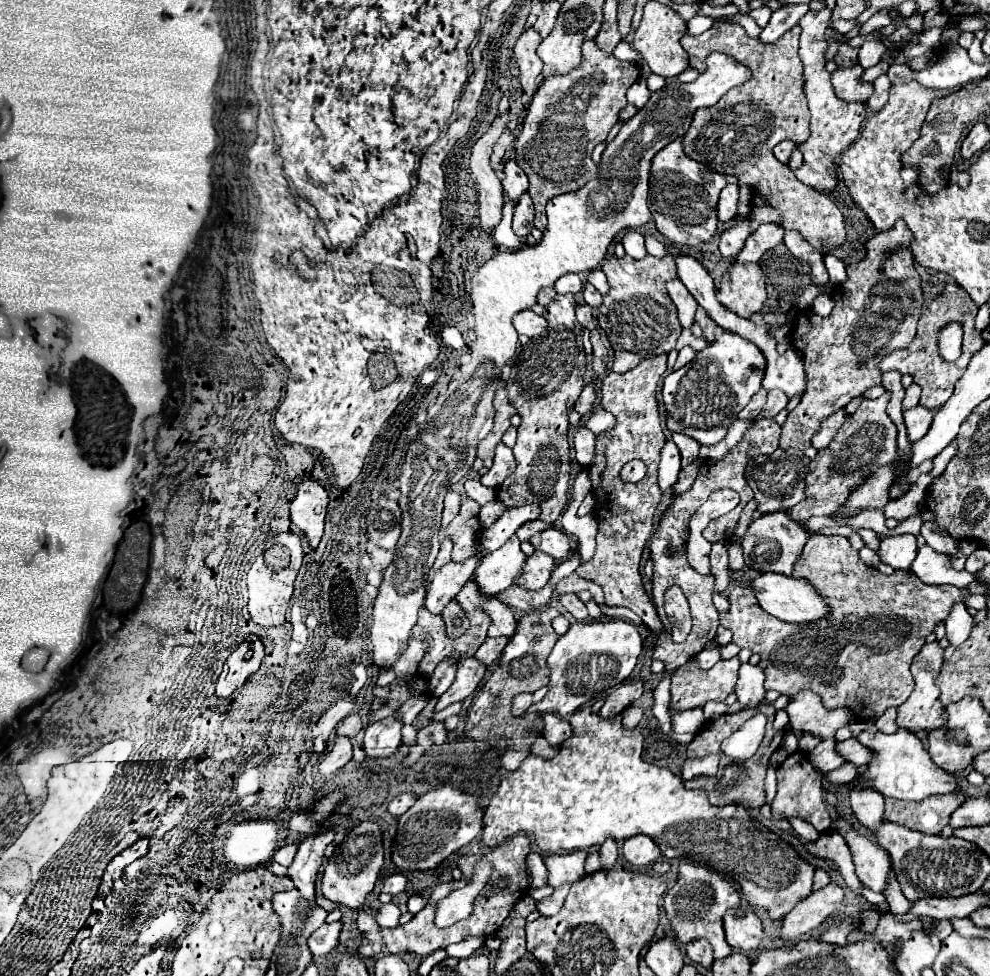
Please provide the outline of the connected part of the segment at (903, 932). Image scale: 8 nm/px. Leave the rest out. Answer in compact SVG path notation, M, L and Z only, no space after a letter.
M889 913L883 915L873 931L873 935L879 939L879 943L885 945L895 945L899 939L907 939L913 931L923 929L919 919L913 919L911 923L897 923Z

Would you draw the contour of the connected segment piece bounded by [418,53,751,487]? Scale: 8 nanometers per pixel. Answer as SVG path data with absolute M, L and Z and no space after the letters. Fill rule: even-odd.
M711 53L707 57L707 71L699 75L695 81L671 83L671 85L665 85L661 91L651 93L651 99L647 101L647 105L639 109L633 119L623 123L617 137L611 143L607 143L601 155L597 179L589 181L579 191L563 193L547 201L547 229L543 231L541 241L525 249L497 253L477 271L471 279L472 288L469 290L471 312L475 321L469 321L465 325L465 335L461 335L461 339L465 341L463 347L467 347L467 355L469 355L467 361L463 363L460 357L457 369L446 369L447 362L448 366L451 363L447 361L447 357L443 357L442 363L439 356L429 366L430 369L441 368L441 371L436 382L430 387L428 395L423 399L423 402L428 405L427 418L424 423L418 425L419 429L423 432L435 433L452 425L454 417L457 417L458 424L467 425L463 429L463 437L460 426L457 426L449 437L450 444L447 453L445 450L441 453L443 465L439 471L435 471L435 485L451 487L451 484L461 481L469 473L472 463L477 458L475 449L477 443L481 441L481 437L488 435L493 427L493 417L495 417L493 397L498 386L499 373L501 373L501 367L515 355L515 349L517 349L517 331L511 323L513 315L523 309L533 307L537 303L535 297L541 291L541 287L555 285L555 281L561 275L589 273L597 269L601 261L605 259L607 247L611 245L613 237L619 231L637 229L653 219L647 207L647 191L649 191L647 179L649 179L651 159L655 157L655 153L661 151L667 143L685 135L685 131L691 125L691 117L699 107L715 105L729 89L745 83L749 77L751 77L751 71L743 63L723 53ZM458 370L461 371L461 383L455 384L452 381L457 379L455 372Z

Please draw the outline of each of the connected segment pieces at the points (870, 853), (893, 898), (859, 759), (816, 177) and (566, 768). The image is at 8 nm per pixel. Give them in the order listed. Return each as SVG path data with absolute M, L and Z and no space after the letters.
M837 817L835 825L837 825L835 831L841 833L841 837L845 839L845 843L851 849L855 873L859 875L859 879L867 887L871 887L873 891L881 893L883 887L887 885L887 873L889 873L889 867L891 867L887 851L879 849L879 845L875 845L873 841L869 841L863 835L859 835L853 829L853 825L849 825L845 821L845 817Z
M891 867L891 873L889 873L889 885L887 885L887 889L883 891L883 897L885 897L891 913L901 913L901 915L903 915L903 913L907 913L909 907L911 907L911 901L907 901L907 899L903 897L903 893L901 893L901 887L899 887L899 883L897 883L893 867Z
M857 739L837 741L835 747L841 753L841 757L845 757L851 763L855 763L857 767L863 767L863 765L867 765L871 761L871 751L865 749L865 745L861 745Z
M825 7L823 11L809 11L803 19L797 21L797 25L801 27L801 61L805 65L805 95L809 101L809 111L811 111L811 137L799 145L799 149L803 151L803 165L799 169L795 169L795 177L817 189L817 191L833 191L837 185L837 173L833 167L833 161L847 149L847 145L851 145L861 129L861 123L865 121L865 105L863 103L845 103L841 101L831 85L831 73L825 69L824 52L829 44L825 40L825 33L829 27L829 19L831 19L831 10Z
M581 707L581 709L577 709L577 711L569 717L569 723L571 723L573 735L559 745L559 753L557 753L553 759L543 759L543 757L537 757L537 755L527 755L527 757L523 759L523 763L519 765L519 769L509 771L509 773L503 775L503 779L501 779L501 783L499 783L499 787L497 787L497 793L491 797L491 803L489 803L483 815L483 841L485 841L487 847L497 847L497 845L503 843L507 837L513 837L513 835L517 835L517 833L533 835L533 837L535 837L535 845L537 845L541 851L549 851L549 853L557 853L557 851L561 851L561 849L563 849L563 851L577 851L577 849L599 847L599 845L601 845L605 839L609 839L609 837L613 837L615 841L625 841L625 839L629 839L629 837L633 837L633 835L647 835L647 837L651 837L651 839L661 847L661 853L663 853L665 857L669 857L669 859L673 859L673 857L691 857L693 861L703 863L703 865L709 865L711 869L715 869L715 871L719 871L719 873L731 875L731 879L739 883L745 901L747 901L749 905L753 905L753 907L763 907L763 909L767 909L767 911L769 911L769 917L775 919L775 921L777 921L777 919L783 919L801 899L805 899L805 897L811 893L811 881L813 881L815 869L813 869L809 863L805 863L791 845L787 845L781 837L777 837L775 833L771 833L771 831L769 831L767 827L763 827L761 823L759 823L759 829L757 829L757 821L755 821L755 819L749 815L749 811L743 809L741 805L713 807L713 805L709 805L707 793L705 793L703 789L693 789L693 791L689 791L689 789L683 787L683 779L679 779L677 775L673 775L669 769L661 769L661 767L655 767L655 765L651 765L651 763L645 763L645 761L641 759L643 735L641 735L641 731L637 731L637 729L631 729L631 731L629 731L629 729L623 729L623 725L621 725L621 715L617 715L617 717L613 717L613 719L603 719L603 717L599 717L599 713L593 713L591 707Z

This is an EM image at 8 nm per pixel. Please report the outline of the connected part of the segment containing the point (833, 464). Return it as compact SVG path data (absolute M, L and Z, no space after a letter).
M881 395L871 401L861 401L859 409L853 415L845 417L845 423L837 431L837 435L831 439L829 447L817 451L817 457L809 463L807 473L807 499L801 501L801 505L795 505L789 515L793 519L809 519L813 515L835 515L851 495L851 489L857 489L867 481L865 477L871 477L875 469L881 465L889 465L895 459L897 443L895 443L895 425L885 413L889 397Z

